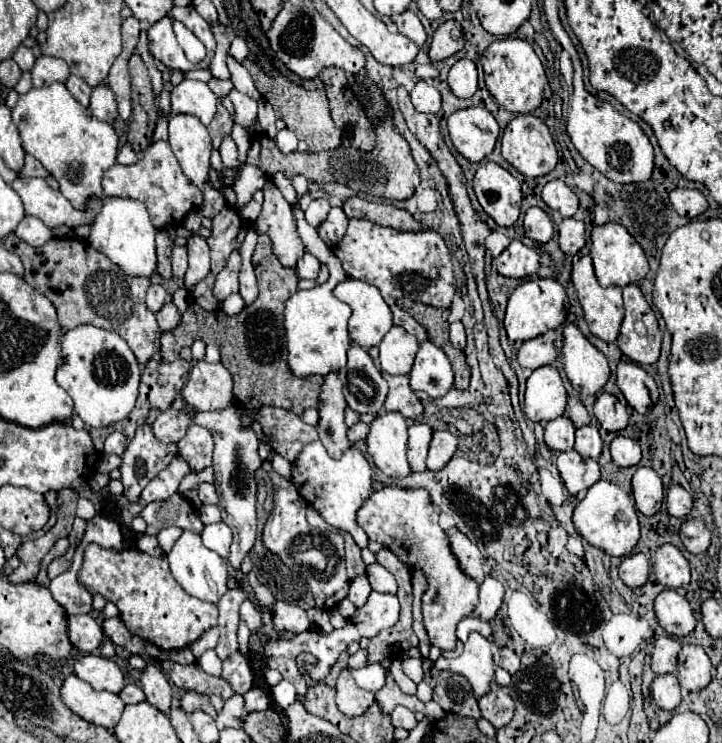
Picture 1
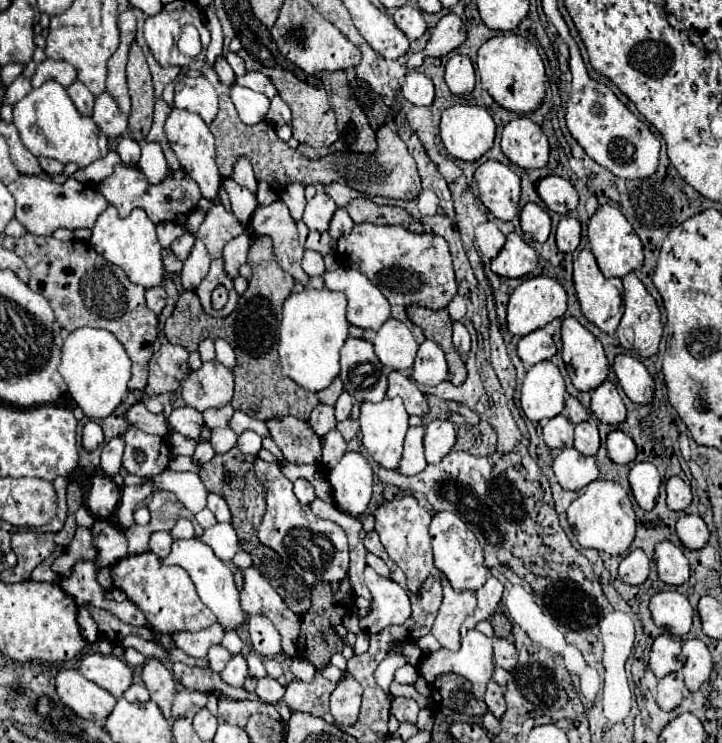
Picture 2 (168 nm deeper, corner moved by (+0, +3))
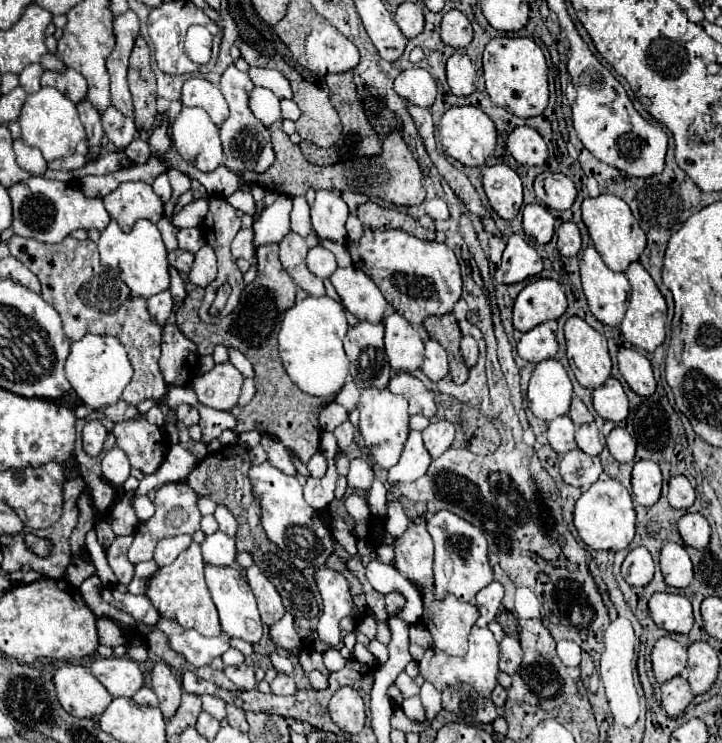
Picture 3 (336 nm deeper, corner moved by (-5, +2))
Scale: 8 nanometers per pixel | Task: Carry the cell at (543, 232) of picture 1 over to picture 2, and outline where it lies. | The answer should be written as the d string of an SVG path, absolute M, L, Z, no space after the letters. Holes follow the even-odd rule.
M527 203L521 211L521 229L527 239L543 243L551 231L551 219L547 211L535 203Z

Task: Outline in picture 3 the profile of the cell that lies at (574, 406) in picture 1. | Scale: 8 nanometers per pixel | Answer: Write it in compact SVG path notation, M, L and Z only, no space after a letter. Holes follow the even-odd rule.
M572 398L572 406L570 406L570 412L568 412L568 416L570 416L570 420L574 422L574 424L588 424L588 422L592 422L594 418L592 418L592 414L588 412L588 408L584 406L584 402L580 400L580 398Z

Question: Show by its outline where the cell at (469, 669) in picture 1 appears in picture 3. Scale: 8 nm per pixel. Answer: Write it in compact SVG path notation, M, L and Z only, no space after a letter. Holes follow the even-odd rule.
M472 628L470 634L470 648L466 656L446 656L444 652L436 648L428 648L424 658L420 660L420 674L424 680L432 682L436 690L446 690L446 686L456 686L460 682L470 684L478 694L484 698L490 698L494 686L496 686L496 676L498 676L498 642L494 640L494 634L488 628Z

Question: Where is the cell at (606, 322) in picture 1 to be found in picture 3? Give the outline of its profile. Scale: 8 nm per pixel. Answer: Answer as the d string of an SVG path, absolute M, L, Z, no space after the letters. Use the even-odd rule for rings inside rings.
M588 246L580 260L582 286L588 306L596 320L608 326L620 326L626 306L630 284L624 272L612 272L600 258L594 246Z

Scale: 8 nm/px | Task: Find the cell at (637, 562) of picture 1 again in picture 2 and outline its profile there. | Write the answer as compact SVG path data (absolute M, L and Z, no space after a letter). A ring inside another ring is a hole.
M633 549L619 565L619 577L629 585L641 585L649 577L649 559L645 551Z

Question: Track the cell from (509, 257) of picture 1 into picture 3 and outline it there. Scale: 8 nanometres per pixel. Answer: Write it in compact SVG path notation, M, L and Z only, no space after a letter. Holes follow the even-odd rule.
M512 234L508 238L502 264L498 266L494 278L498 284L516 284L542 272L542 258L536 248L530 246L522 236Z

